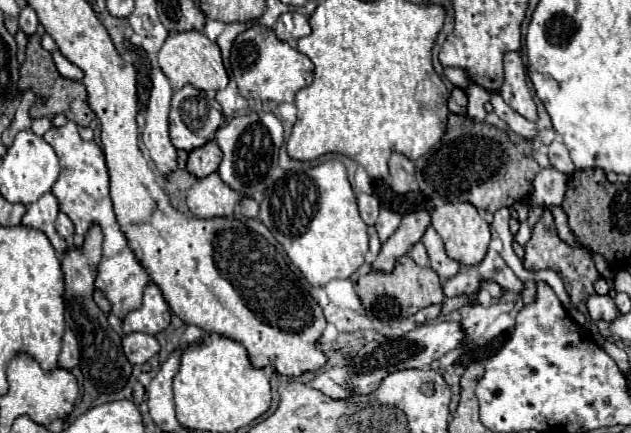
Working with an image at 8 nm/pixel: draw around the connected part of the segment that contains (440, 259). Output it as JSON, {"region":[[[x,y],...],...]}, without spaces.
{"region":[[[429,227],[425,231],[425,235],[423,235],[421,241],[423,241],[425,249],[427,249],[431,269],[441,277],[441,281],[445,281],[445,279],[449,279],[449,277],[453,277],[453,275],[459,273],[461,265],[457,261],[453,261],[453,259],[447,257],[443,241],[441,241],[441,237],[437,235],[437,231],[433,227]]]}

